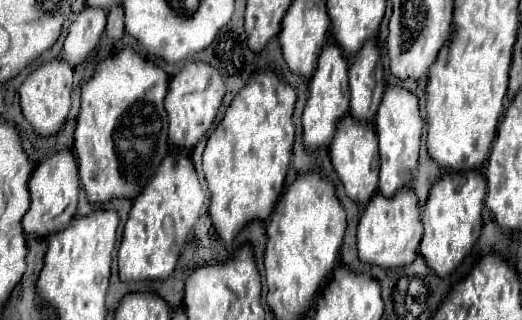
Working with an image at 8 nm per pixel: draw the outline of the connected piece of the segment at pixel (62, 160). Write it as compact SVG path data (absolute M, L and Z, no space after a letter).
M60 151L46 161L42 161L36 171L32 173L32 179L28 183L32 205L28 213L22 219L22 229L28 237L34 239L46 239L48 235L58 233L60 229L66 229L70 221L76 215L78 205L78 193L80 193L80 179L78 179L78 165L72 151Z

